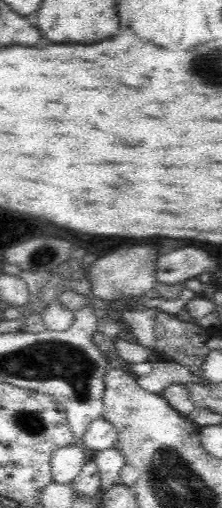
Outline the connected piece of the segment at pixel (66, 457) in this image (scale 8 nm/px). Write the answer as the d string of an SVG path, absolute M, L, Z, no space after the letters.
M68 444L67 446L54 450L51 466L54 482L71 484L88 461L84 447L78 444Z

